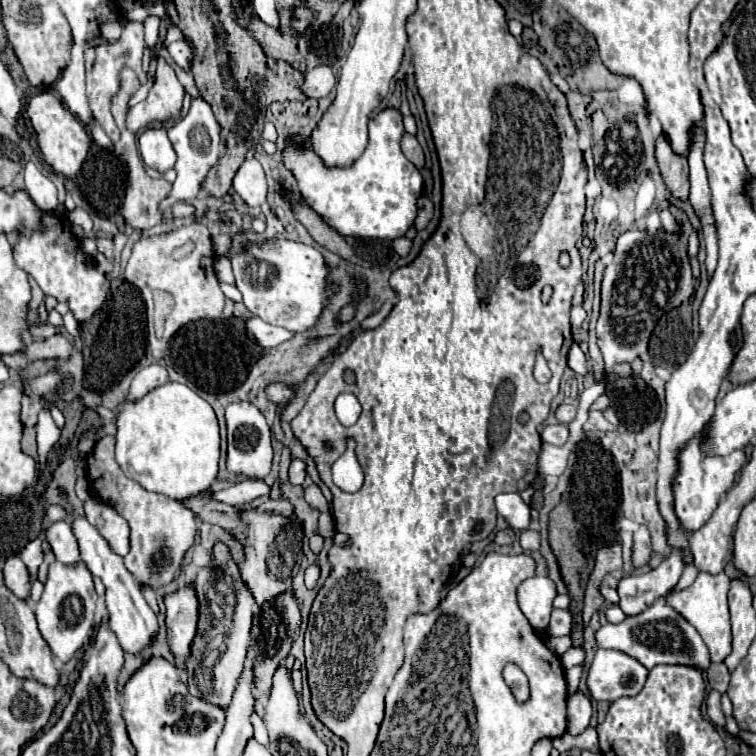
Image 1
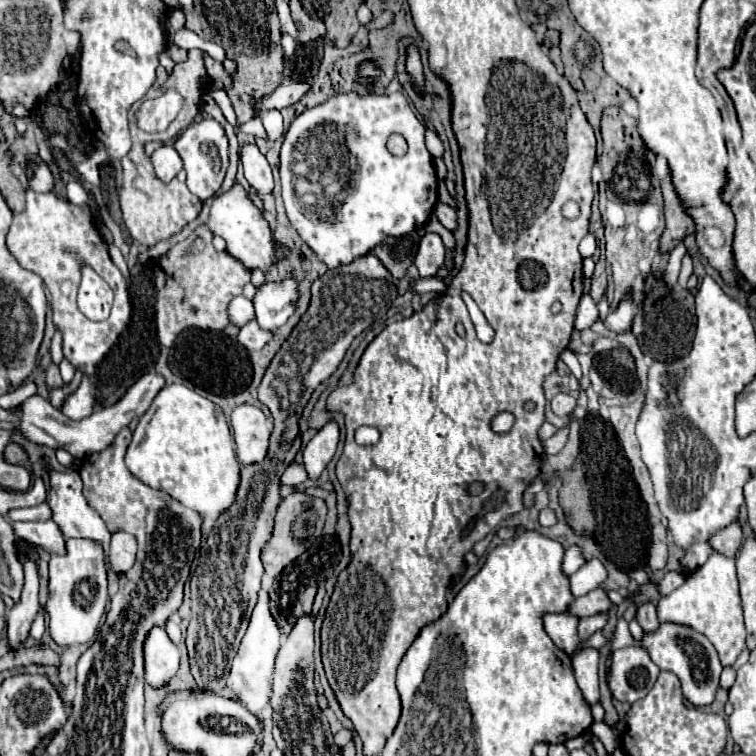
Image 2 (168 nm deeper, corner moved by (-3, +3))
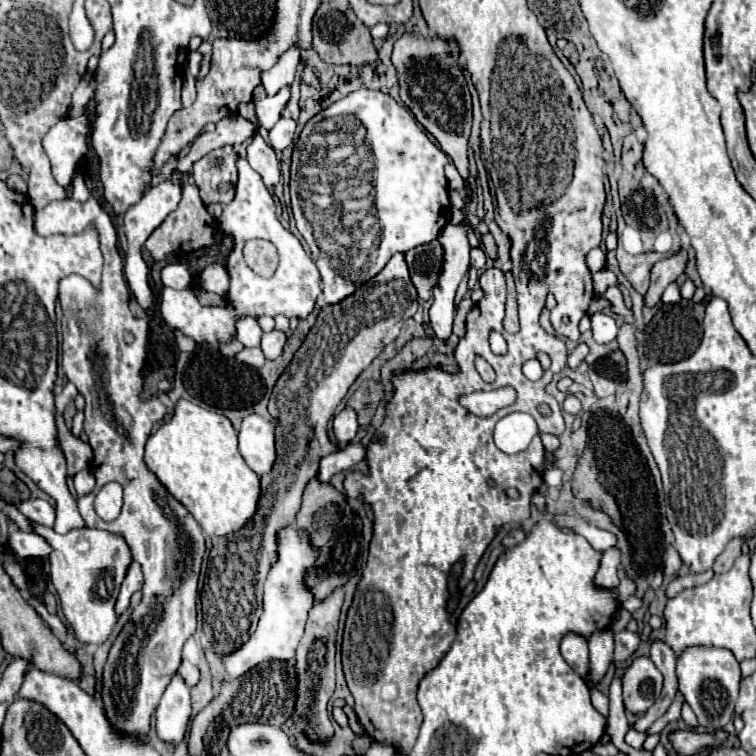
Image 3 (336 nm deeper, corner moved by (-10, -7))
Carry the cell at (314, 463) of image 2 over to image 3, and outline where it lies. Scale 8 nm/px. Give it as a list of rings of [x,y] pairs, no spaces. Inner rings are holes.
[[[352,407],[342,409],[334,417],[334,427],[332,429],[334,429],[334,435],[336,435],[338,443],[342,443],[342,445],[350,443],[358,433],[358,415],[356,415],[356,411]]]

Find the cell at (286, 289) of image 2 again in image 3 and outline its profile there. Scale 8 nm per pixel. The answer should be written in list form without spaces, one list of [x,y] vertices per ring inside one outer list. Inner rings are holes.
[[[274,329],[272,333],[262,335],[262,351],[264,351],[266,359],[270,359],[270,361],[280,357],[284,345],[286,345],[286,333],[280,333]]]

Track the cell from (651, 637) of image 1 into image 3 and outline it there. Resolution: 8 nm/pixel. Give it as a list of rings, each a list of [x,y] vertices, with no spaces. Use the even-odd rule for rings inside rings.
[[[690,647],[678,657],[676,671],[678,671],[680,691],[686,703],[696,713],[698,723],[702,727],[706,727],[708,731],[714,731],[714,729],[722,729],[728,721],[732,721],[742,673],[736,657],[728,649]]]

